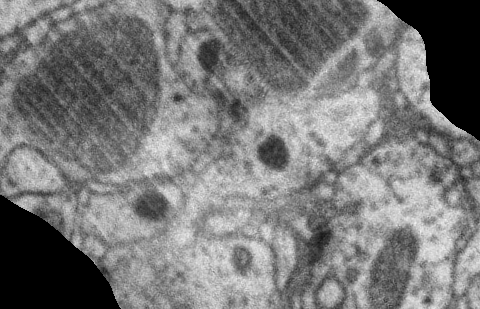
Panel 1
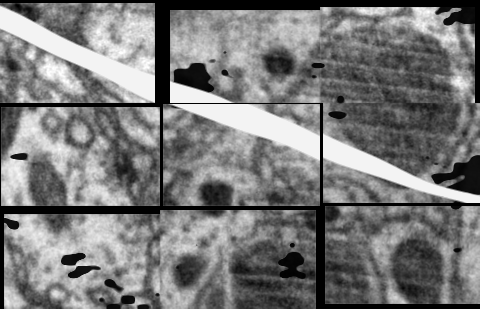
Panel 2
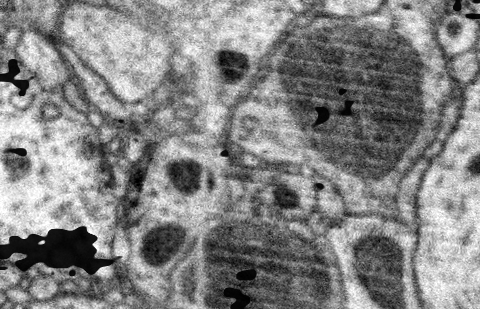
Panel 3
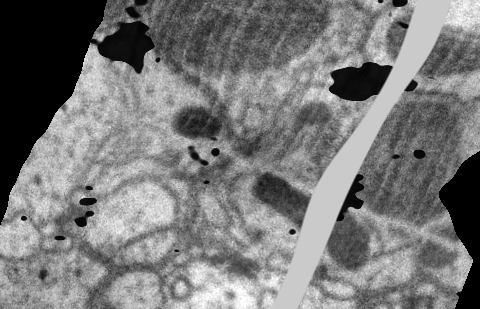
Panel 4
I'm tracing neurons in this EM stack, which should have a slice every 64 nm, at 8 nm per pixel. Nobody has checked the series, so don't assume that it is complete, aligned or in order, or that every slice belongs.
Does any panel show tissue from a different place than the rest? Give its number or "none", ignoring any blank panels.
none

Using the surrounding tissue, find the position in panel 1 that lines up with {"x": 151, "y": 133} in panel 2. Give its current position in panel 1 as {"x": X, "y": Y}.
{"x": 276, "y": 243}

